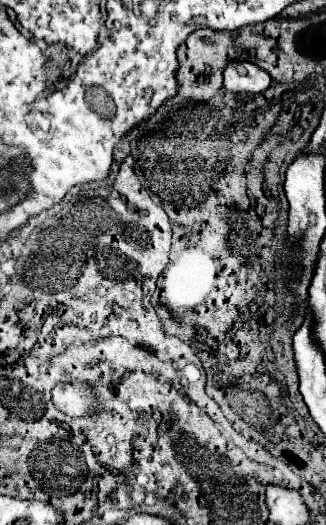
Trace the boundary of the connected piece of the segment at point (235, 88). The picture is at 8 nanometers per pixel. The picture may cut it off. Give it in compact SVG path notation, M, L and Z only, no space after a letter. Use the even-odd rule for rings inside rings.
M250 62L228 64L224 70L224 88L234 94L262 94L270 84L270 74Z

